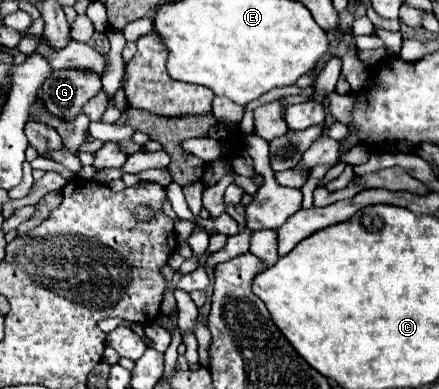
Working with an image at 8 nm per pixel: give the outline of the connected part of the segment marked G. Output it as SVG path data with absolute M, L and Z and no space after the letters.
M52 71L42 85L42 103L50 113L62 119L74 119L78 113L82 113L82 105L100 89L100 77L94 71Z

